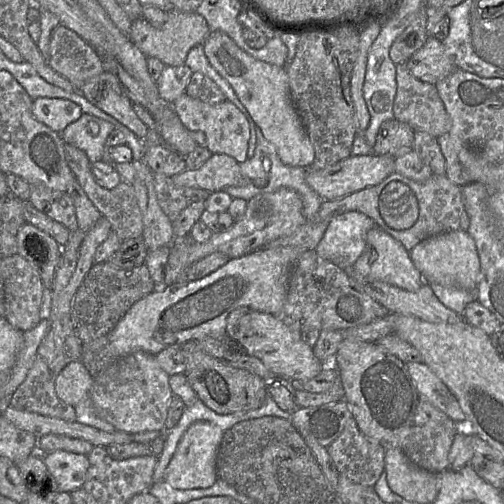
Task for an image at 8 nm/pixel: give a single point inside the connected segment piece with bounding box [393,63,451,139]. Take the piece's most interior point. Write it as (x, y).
(418, 104)

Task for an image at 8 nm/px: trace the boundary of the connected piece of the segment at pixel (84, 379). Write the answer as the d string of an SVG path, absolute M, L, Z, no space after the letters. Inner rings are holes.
M81 360L67 364L55 380L55 392L58 398L74 407L90 394L93 377Z

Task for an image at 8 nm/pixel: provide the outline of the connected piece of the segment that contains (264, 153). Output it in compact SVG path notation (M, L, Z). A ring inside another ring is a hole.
M258 126L256 127L256 133L257 146L254 156L239 164L243 176L241 185L228 187L224 191L226 191L232 198L249 201L259 194L274 192L280 188L289 188L296 191L301 197L303 202L303 213L306 220L314 219L323 200L307 184L307 168L284 165L277 154L276 147L264 137Z

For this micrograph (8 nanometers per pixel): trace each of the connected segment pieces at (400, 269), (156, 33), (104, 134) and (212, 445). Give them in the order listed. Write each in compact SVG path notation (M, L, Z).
M380 227L370 229L366 236L366 248L350 270L344 270L357 283L361 281L381 281L403 290L415 292L425 281L411 260L410 252Z
M168 11L168 18L161 26L154 26L145 18L133 20L130 39L147 57L156 57L166 66L180 66L185 63L189 51L201 45L211 33L207 21L197 12Z
M82 114L75 122L69 124L60 135L69 143L84 151L90 163L104 161L105 143L115 126L96 116Z
M198 421L192 424L181 437L163 480L180 490L211 487L218 479L216 459L223 435L221 428L213 423Z

